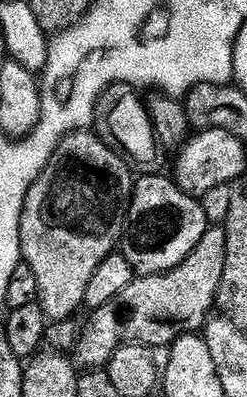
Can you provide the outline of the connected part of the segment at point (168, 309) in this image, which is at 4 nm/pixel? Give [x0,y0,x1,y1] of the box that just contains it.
[94,225,228,349]

